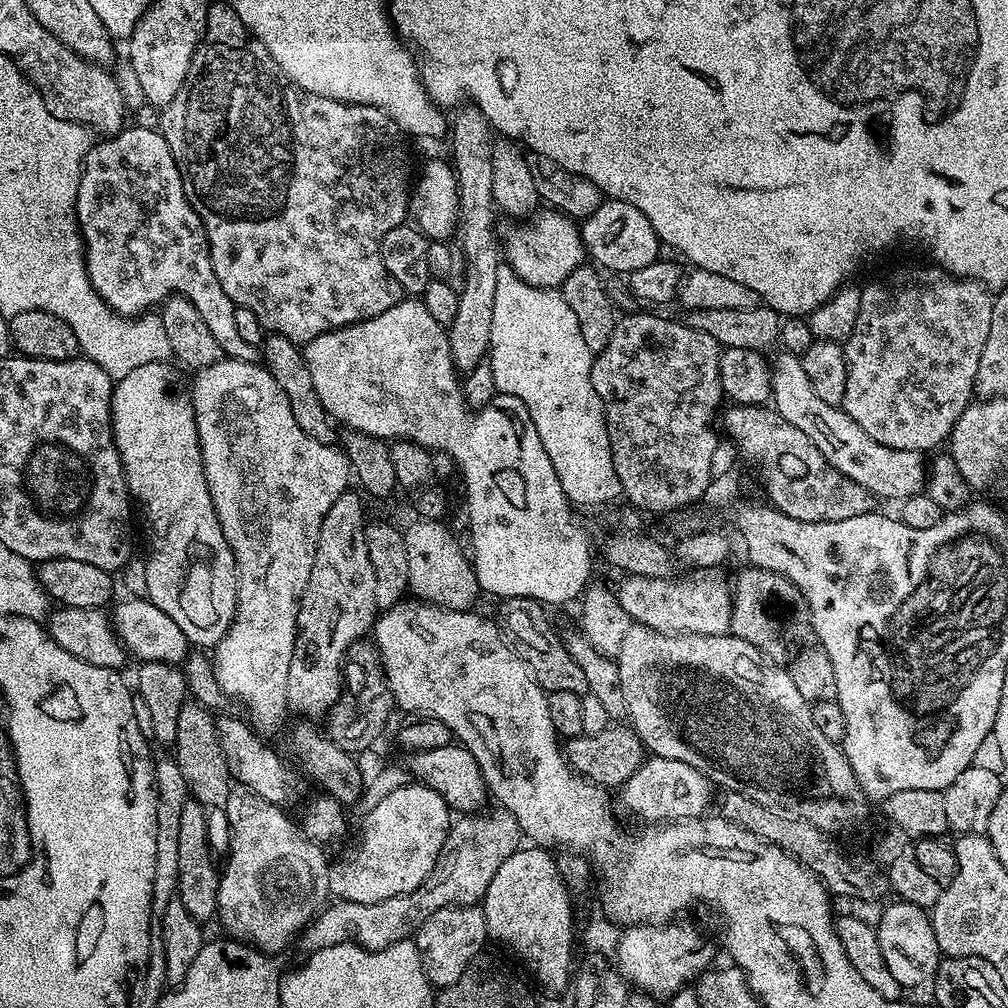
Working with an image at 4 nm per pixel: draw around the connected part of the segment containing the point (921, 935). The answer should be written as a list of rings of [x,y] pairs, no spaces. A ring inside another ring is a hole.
[[[896,898],[893,901],[893,904],[888,904],[881,910],[880,921],[875,921],[874,924],[878,946],[882,946],[882,959],[886,961],[886,970],[890,970],[894,982],[898,982],[901,989],[927,985],[935,976],[942,959],[938,938],[934,938],[931,915],[905,900]]]

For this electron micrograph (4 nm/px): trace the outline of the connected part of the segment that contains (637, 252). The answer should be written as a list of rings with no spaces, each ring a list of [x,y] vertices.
[[[601,199],[598,210],[582,221],[579,230],[587,259],[605,273],[629,274],[661,259],[662,245],[654,226],[650,226],[650,220],[638,206],[630,206],[625,200]]]

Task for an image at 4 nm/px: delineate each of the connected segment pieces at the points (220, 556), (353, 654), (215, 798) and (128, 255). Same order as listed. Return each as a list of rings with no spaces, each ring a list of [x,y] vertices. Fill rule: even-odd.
[[[150,362],[146,366],[138,366],[138,370],[130,370],[126,378],[115,381],[112,386],[112,437],[116,443],[116,449],[120,455],[120,461],[124,467],[124,477],[128,483],[128,495],[138,505],[138,512],[144,515],[144,520],[148,523],[148,561],[144,564],[144,588],[147,599],[152,601],[162,614],[170,614],[174,622],[178,622],[178,627],[182,629],[182,634],[186,634],[189,645],[204,646],[208,644],[214,646],[226,633],[228,627],[232,625],[232,619],[236,613],[236,559],[226,542],[226,536],[222,534],[222,526],[218,522],[218,514],[214,510],[214,502],[210,498],[210,490],[206,486],[206,474],[202,466],[202,454],[200,453],[200,443],[198,442],[198,430],[194,422],[194,410],[192,409],[192,397],[189,389],[180,381],[180,376],[171,368],[171,363]]]
[[[361,638],[355,640],[348,647],[347,661],[360,662],[364,672],[360,686],[352,692],[352,705],[349,708],[341,707],[340,721],[326,728],[326,735],[329,740],[338,745],[342,750],[353,754],[361,754],[384,732],[388,719],[394,713],[394,701],[392,692],[388,688],[388,682],[384,679],[384,668],[380,665],[380,652],[371,639]],[[344,708],[344,709],[343,709]]]
[[[186,702],[178,714],[178,734],[174,745],[174,759],[178,762],[178,770],[182,770],[182,778],[188,783],[188,794],[204,808],[208,823],[208,845],[213,853],[227,853],[230,842],[230,826],[228,825],[228,799],[234,791],[234,781],[226,766],[226,754],[222,754],[222,746],[218,742],[216,729],[217,717],[204,705]]]
[[[128,126],[117,132],[115,136],[109,136],[101,139],[101,141],[101,144],[100,141],[93,143],[91,150],[86,154],[84,173],[80,175],[78,198],[76,199],[76,221],[80,224],[80,236],[84,240],[84,264],[88,267],[88,277],[94,286],[94,290],[102,297],[105,304],[112,307],[113,312],[117,312],[119,316],[129,318],[155,309],[173,294],[184,296],[190,302],[194,302],[194,307],[198,310],[198,314],[202,314],[202,322],[206,322],[210,334],[214,334],[214,339],[217,340],[220,351],[225,357],[241,360],[247,364],[257,363],[257,345],[242,339],[238,334],[238,330],[234,327],[236,303],[229,298],[226,290],[222,290],[222,286],[218,283],[218,274],[214,274],[214,266],[210,262],[210,250],[208,249],[208,239],[204,233],[204,227],[198,218],[198,214],[190,206],[188,199],[184,197],[184,178],[180,174],[179,166],[174,162],[174,154],[170,154],[170,146],[166,146],[166,138],[155,127],[131,128],[131,126]]]

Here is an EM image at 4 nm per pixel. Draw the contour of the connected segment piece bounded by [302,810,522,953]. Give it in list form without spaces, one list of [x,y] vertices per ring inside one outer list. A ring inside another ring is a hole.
[[[495,811],[489,816],[464,814],[453,819],[446,834],[446,842],[438,854],[438,862],[434,862],[434,870],[422,882],[422,886],[418,886],[410,894],[391,896],[373,904],[349,900],[336,900],[329,903],[327,907],[316,913],[315,920],[302,933],[302,941],[304,940],[305,946],[308,947],[307,951],[313,953],[320,948],[335,944],[360,944],[363,948],[369,948],[371,952],[377,952],[386,946],[394,946],[394,942],[413,939],[422,922],[426,922],[426,918],[430,918],[434,910],[442,910],[450,906],[479,905],[490,886],[490,878],[498,874],[498,866],[502,866],[502,862],[506,862],[506,858],[510,858],[510,854],[514,854],[522,844],[522,833],[515,818],[509,812]]]

